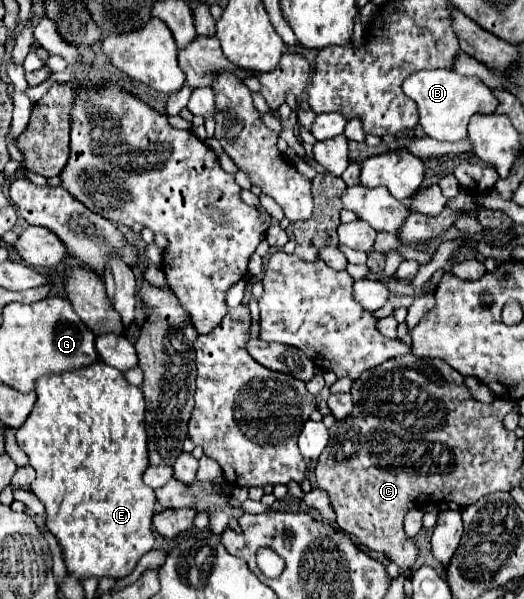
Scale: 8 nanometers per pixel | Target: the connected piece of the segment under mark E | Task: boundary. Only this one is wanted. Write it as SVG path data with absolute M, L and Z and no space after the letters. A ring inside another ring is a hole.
M98 360L86 368L40 376L34 392L38 396L36 406L18 428L16 440L36 470L32 492L46 506L46 526L64 548L68 574L74 578L122 578L130 574L136 562L154 546L150 520L154 516L156 496L154 490L142 482L142 474L149 466L142 390L132 386L124 378L124 372Z

